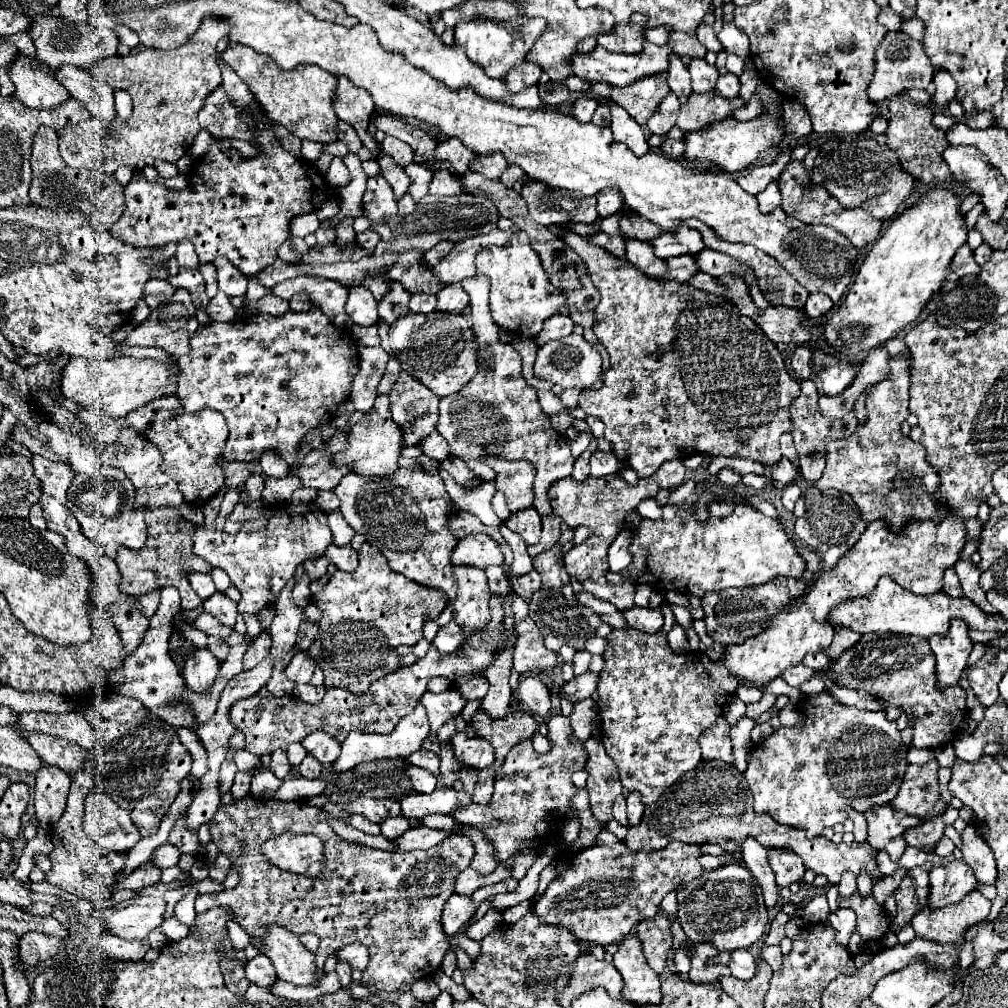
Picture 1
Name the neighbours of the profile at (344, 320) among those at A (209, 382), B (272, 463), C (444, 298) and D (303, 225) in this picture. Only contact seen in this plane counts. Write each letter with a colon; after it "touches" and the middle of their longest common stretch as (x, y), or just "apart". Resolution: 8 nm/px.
A: touches (330, 318)
B: apart
C: apart
D: apart

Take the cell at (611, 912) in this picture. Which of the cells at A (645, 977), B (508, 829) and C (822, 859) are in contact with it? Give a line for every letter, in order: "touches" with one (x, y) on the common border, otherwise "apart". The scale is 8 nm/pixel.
A: touches (625, 937)
B: touches (596, 840)
C: touches (658, 847)

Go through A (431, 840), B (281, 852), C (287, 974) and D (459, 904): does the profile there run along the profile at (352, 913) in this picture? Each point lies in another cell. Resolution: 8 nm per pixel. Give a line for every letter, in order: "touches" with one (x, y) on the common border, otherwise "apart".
A: touches (429, 847)
B: touches (290, 870)
C: touches (282, 927)
D: touches (441, 915)

